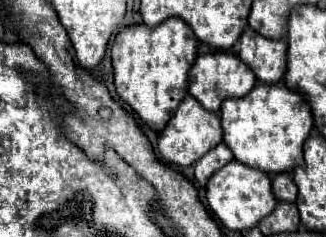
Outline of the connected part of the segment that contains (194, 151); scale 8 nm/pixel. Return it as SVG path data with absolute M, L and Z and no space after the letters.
M187 94L177 108L177 114L167 122L159 136L159 154L165 162L175 166L191 166L195 164L203 154L207 154L211 148L215 148L223 140L221 130L221 118L217 112L205 110L191 94Z

